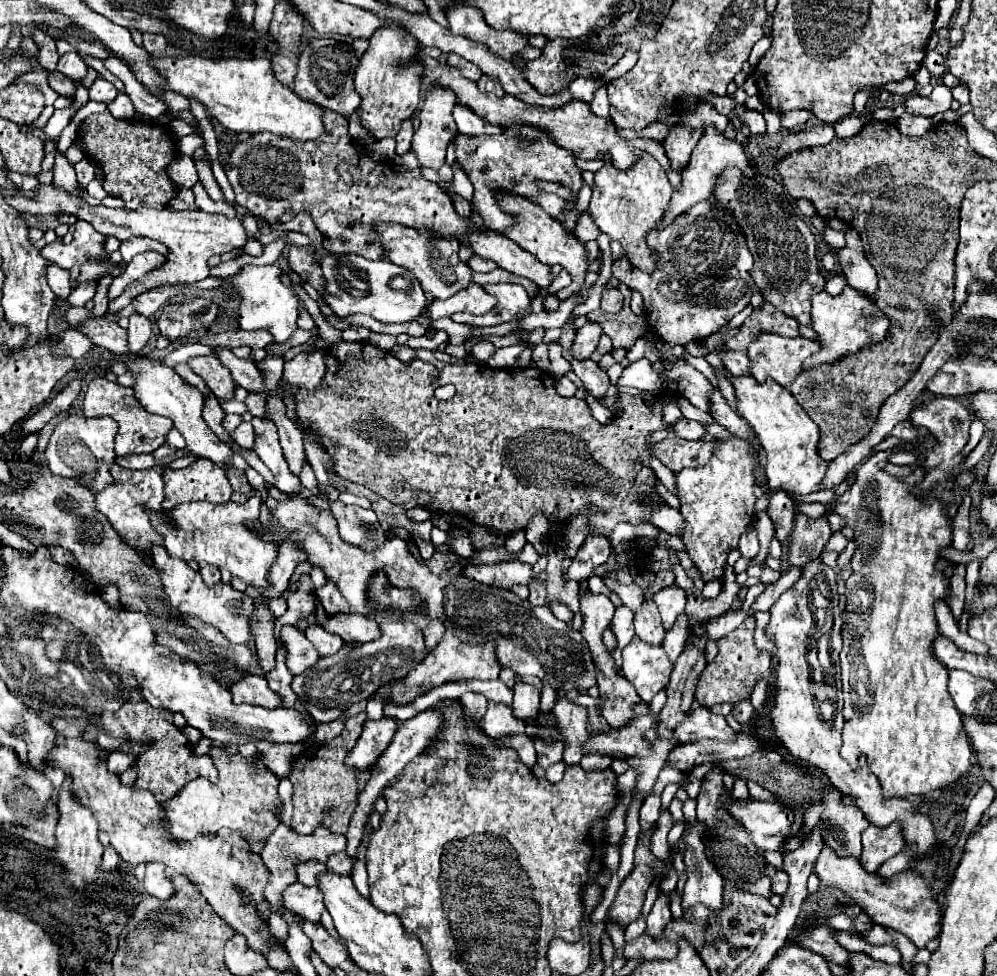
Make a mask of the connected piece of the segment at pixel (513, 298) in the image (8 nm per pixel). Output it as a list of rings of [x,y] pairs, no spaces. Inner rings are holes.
[[[484,284],[484,292],[496,296],[494,308],[484,316],[452,316],[454,322],[472,324],[472,326],[496,326],[510,322],[518,310],[530,310],[530,296],[518,284]]]

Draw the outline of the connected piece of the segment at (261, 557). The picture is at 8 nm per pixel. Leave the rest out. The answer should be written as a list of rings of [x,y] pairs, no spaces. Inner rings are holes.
[[[256,494],[244,504],[226,502],[222,506],[214,506],[212,502],[192,502],[186,506],[174,506],[174,510],[164,512],[174,524],[174,528],[168,528],[168,532],[160,532],[164,536],[164,548],[168,550],[170,556],[182,558],[184,562],[196,560],[224,566],[234,576],[242,578],[246,584],[266,588],[268,586],[266,576],[278,556],[278,546],[260,540],[254,532],[242,526],[242,520],[254,522],[258,518],[260,506],[262,506],[260,494]]]

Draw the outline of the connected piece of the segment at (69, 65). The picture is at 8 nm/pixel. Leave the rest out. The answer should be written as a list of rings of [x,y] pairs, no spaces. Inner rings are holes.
[[[68,52],[58,60],[58,70],[62,74],[66,74],[70,80],[80,82],[86,74],[88,74],[88,66],[84,64],[84,60],[76,54],[76,52]]]

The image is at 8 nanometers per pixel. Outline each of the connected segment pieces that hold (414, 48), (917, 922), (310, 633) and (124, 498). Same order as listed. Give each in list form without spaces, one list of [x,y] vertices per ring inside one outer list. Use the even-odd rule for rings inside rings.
[[[388,24],[370,38],[368,50],[362,54],[354,72],[354,90],[362,98],[358,106],[360,124],[372,138],[394,138],[400,130],[400,124],[406,118],[412,118],[414,110],[418,108],[422,78],[422,66],[416,62],[418,52],[420,44],[398,24]]]
[[[824,844],[812,872],[820,878],[820,882],[826,888],[840,890],[856,906],[860,906],[876,924],[882,924],[886,928],[892,928],[904,934],[916,948],[924,948],[926,942],[940,932],[940,926],[942,926],[940,904],[932,894],[930,884],[924,878],[920,878],[912,868],[902,870],[902,874],[896,874],[894,878],[890,878],[890,882],[882,882],[882,878],[868,874],[856,858],[850,858],[850,856],[838,858],[834,850]]]
[[[310,626],[304,636],[314,644],[314,648],[318,650],[320,656],[332,656],[342,648],[342,638],[338,638],[336,634],[326,632],[322,626]]]
[[[118,464],[110,466],[110,474],[114,482],[106,486],[102,492],[96,492],[96,510],[108,518],[112,528],[124,538],[126,544],[138,546],[142,550],[150,550],[152,544],[162,544],[162,536],[152,528],[148,520],[148,512],[163,517],[161,503],[164,499],[164,483],[162,474],[164,466],[154,466],[150,470],[126,470]]]

